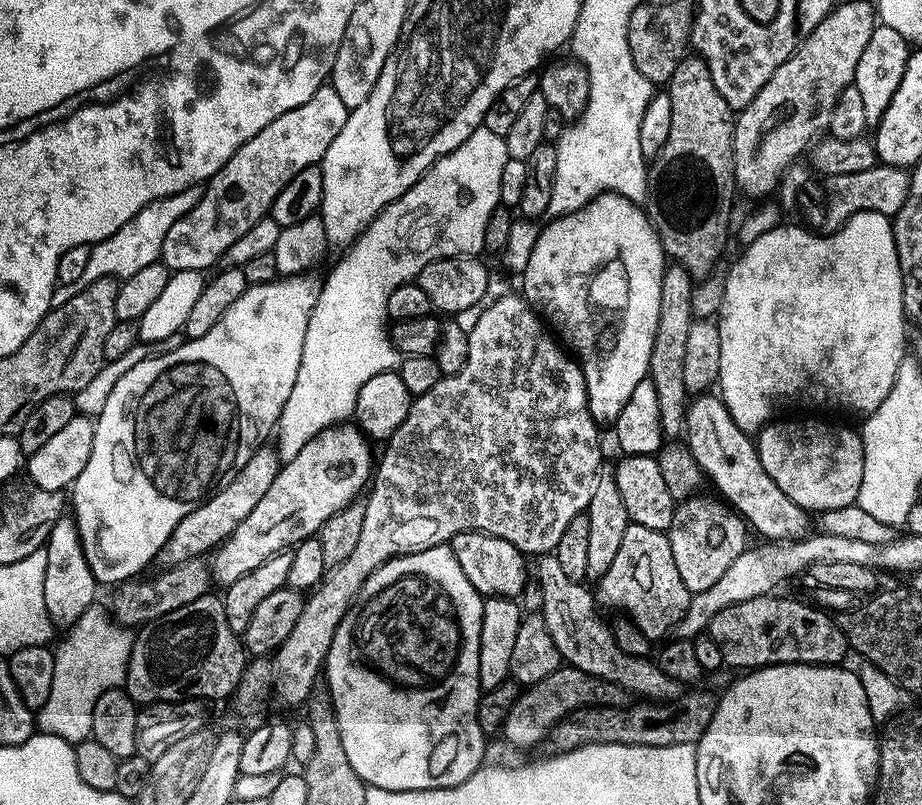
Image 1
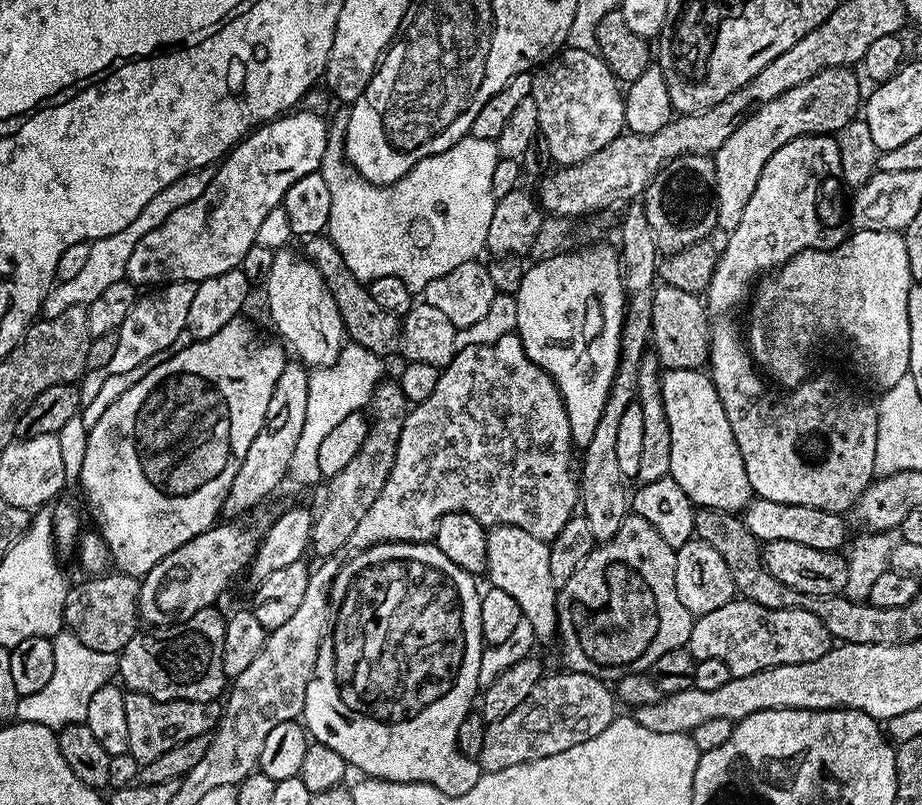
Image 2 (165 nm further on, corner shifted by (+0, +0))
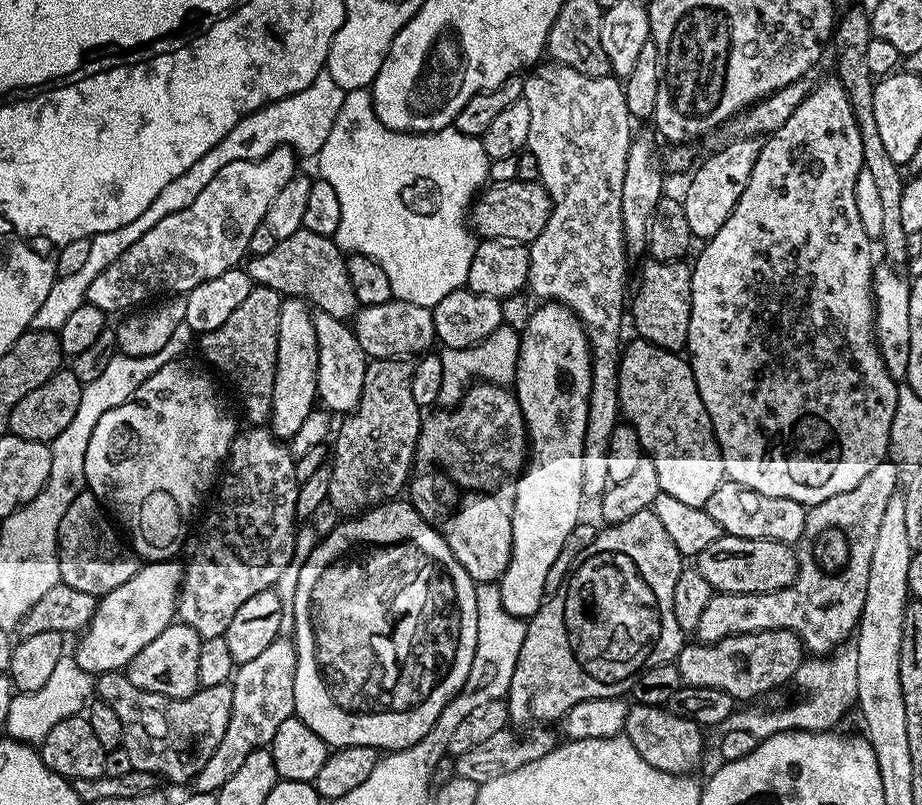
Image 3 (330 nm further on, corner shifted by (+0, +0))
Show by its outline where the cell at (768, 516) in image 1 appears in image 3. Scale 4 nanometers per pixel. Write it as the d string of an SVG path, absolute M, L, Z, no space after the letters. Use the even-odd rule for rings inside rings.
M636 338L633 341L633 344L625 343L620 354L618 398L623 419L636 431L641 449L652 459L660 491L670 494L670 498L678 498L678 502L686 502L686 506L702 508L726 477L710 414L706 414L702 394L698 394L694 382L692 365L683 355L667 352L649 340Z

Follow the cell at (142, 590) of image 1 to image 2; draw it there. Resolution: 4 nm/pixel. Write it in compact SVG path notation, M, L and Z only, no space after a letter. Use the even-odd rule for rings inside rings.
M116 570L111 574L84 578L81 584L73 583L64 603L64 628L72 632L90 650L118 654L138 634L138 597L140 580Z

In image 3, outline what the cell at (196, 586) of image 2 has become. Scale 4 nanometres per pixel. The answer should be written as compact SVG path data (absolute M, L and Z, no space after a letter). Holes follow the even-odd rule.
M175 559L144 562L130 582L122 582L118 590L110 590L110 594L99 597L87 629L79 633L77 639L80 641L74 653L76 667L85 674L127 669L134 654L138 654L142 646L154 642L154 638L177 619L176 600L180 597L181 575L181 565Z

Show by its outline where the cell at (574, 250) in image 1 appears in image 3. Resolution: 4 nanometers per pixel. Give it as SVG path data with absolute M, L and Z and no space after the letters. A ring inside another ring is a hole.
M544 302L539 306L541 308L537 307L533 311L520 338L514 391L524 415L524 425L528 427L530 451L528 462L514 485L516 497L510 503L513 526L512 557L507 570L498 581L506 614L521 618L531 618L544 605L546 574L550 574L550 566L554 566L554 558L558 558L558 550L562 550L562 542L566 542L566 534L570 534L570 530L574 530L574 526L581 523L580 504L585 503L582 494L582 446L586 438L586 410L592 365L588 339L579 318L565 304Z

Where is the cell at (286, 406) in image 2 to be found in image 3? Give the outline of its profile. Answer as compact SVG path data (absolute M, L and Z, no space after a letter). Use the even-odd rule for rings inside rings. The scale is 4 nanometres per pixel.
M296 296L281 299L278 318L278 358L274 370L274 398L270 431L281 442L291 441L302 422L317 407L318 334L314 330L314 312L308 301Z

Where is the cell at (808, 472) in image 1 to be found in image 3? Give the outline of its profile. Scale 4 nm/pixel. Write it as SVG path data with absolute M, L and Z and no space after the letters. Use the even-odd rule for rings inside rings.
M830 78L825 84L822 84L822 82L817 83L813 92L794 110L794 114L790 115L786 124L778 129L777 132L769 135L761 143L760 153L754 162L754 170L750 170L750 182L746 186L746 190L742 190L742 198L738 198L738 206L734 206L730 218L726 218L726 223L722 226L722 230L718 230L718 234L711 236L701 247L704 249L701 250L700 257L697 258L696 264L693 263L691 265L692 305L690 306L690 330L688 331L686 356L692 365L692 373L694 374L694 382L698 386L698 394L702 394L702 402L706 406L706 414L710 414L712 429L722 454L725 477L738 482L742 486L746 486L750 490L754 490L758 494L770 494L774 498L794 498L794 502L805 506L821 504L826 502L826 498L834 498L834 494L842 494L846 490L854 490L854 486L858 486L858 482L862 482L862 478L866 478L866 474L870 474L870 470L874 470L874 466L878 466L886 459L892 443L892 423L894 422L894 410L898 402L898 394L896 393L898 384L886 370L886 362L882 358L880 346L876 338L876 302L872 295L872 273L874 271L872 246L874 244L868 238L865 230L862 230L862 221L858 218L858 205L854 203L854 182L858 182L858 174L862 171L865 171L862 139L858 132L858 126L855 124L854 111L851 109L846 90L843 89L843 86L840 85L839 80L836 78Z

